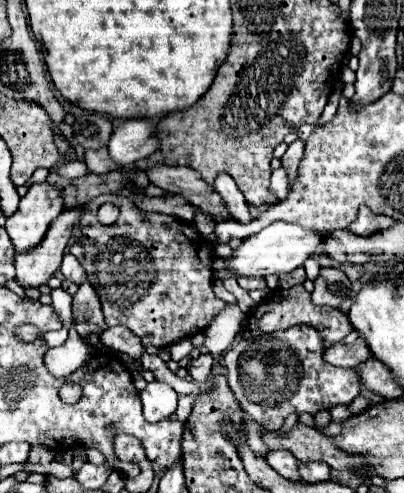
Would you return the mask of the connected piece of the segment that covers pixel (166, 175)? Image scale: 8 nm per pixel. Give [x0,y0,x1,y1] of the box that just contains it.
[146,164,230,220]

